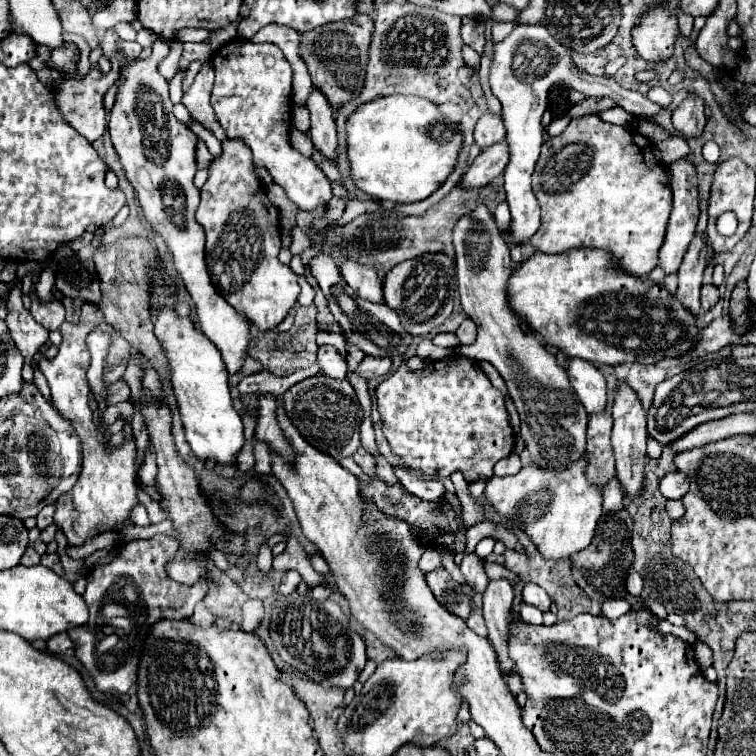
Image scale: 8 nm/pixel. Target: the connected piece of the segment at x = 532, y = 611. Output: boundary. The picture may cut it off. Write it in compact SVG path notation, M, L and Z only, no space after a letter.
M522 602L522 610L520 610L522 614L522 620L526 622L526 624L538 624L538 626L542 626L544 624L544 618L542 618L542 612L538 610L538 608L534 608L534 606L530 606L530 604L526 604L526 602Z

